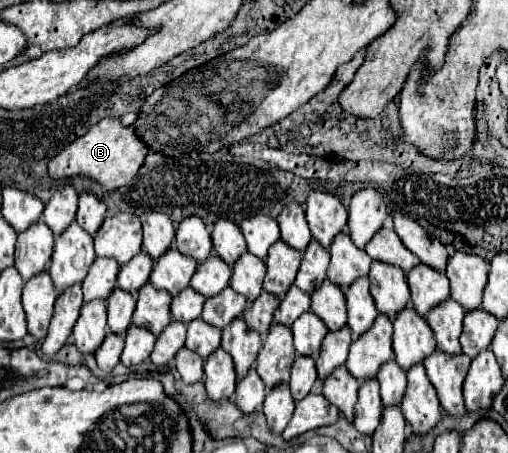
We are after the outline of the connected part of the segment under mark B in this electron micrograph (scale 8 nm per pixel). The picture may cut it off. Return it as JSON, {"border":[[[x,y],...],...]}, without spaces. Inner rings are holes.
{"border":[[[104,118],[94,128],[90,128],[86,136],[80,136],[78,140],[74,140],[74,144],[66,146],[54,160],[50,160],[50,176],[70,178],[70,176],[84,174],[96,180],[98,184],[102,184],[104,188],[114,190],[126,186],[136,176],[136,172],[144,164],[146,154],[148,154],[148,146],[146,142],[140,140],[136,128],[124,126],[118,118]]]}

